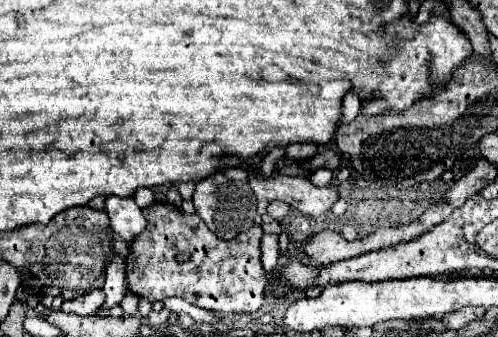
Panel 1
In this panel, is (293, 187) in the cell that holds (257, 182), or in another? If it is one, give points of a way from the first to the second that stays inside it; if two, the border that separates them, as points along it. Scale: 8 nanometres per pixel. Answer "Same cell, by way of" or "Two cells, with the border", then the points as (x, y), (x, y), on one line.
Same cell, by way of (275, 184)

